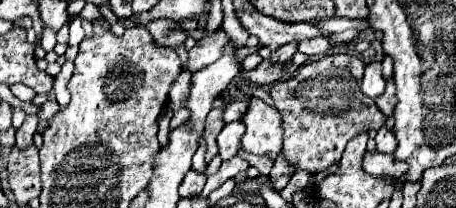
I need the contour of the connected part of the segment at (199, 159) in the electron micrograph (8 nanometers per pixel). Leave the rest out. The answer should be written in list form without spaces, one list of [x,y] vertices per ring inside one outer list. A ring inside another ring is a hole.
[[[201,139],[199,147],[197,147],[195,155],[193,155],[193,169],[205,173],[205,167],[207,167],[207,163],[205,163],[205,139]]]

